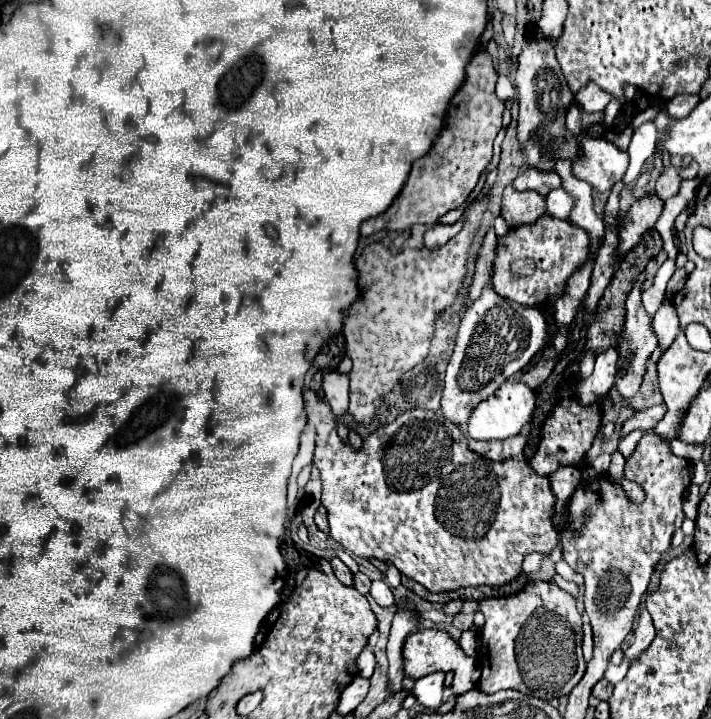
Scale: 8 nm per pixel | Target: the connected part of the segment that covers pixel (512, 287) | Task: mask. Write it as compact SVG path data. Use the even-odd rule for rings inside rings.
M544 214L534 224L510 228L506 236L498 238L490 282L498 296L534 308L550 298L562 296L568 278L586 264L588 254L590 236L586 230L574 226L570 220Z

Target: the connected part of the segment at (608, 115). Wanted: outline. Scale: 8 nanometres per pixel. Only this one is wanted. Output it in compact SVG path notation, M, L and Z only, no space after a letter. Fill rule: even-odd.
M611 100L608 105L606 106L604 112L605 112L605 116L604 119L602 121L602 124L606 127L610 127L615 118L617 117L620 109L621 109L621 103L618 102L618 100Z

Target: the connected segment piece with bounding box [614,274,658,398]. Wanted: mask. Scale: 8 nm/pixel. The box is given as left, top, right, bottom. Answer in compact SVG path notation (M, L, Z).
M640 274L638 282L634 284L632 292L628 294L626 298L626 322L624 322L624 328L620 332L620 342L618 342L618 372L624 372L624 376L616 376L616 382L614 382L614 388L626 396L626 398L632 398L636 396L636 392L640 390L640 380L644 376L644 368L646 368L646 360L650 358L650 354L656 350L656 336L652 334L650 330L650 316L644 312L642 304L640 304L640 284L644 282L644 274Z

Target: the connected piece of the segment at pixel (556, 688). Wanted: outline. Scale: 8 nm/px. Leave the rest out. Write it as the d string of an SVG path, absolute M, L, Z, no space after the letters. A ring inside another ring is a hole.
M534 580L526 584L526 588L516 596L478 600L478 610L486 618L486 624L480 632L480 640L488 650L484 658L488 670L482 670L476 686L480 692L492 694L496 690L510 688L522 694L538 696L542 700L552 700L570 694L570 690L580 682L586 668L586 662L582 658L582 618L576 608L576 600L568 592L558 588L554 582Z

